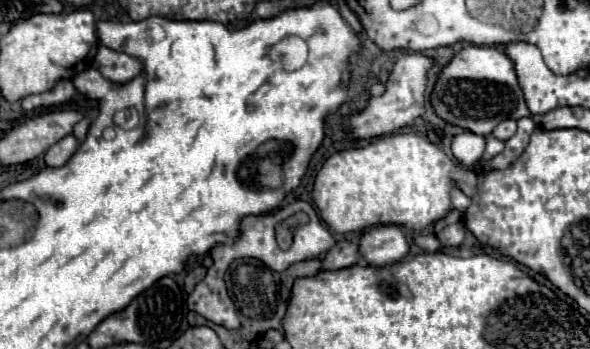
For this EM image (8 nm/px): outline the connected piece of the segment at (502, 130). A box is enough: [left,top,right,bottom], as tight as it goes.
[492,119,516,141]

